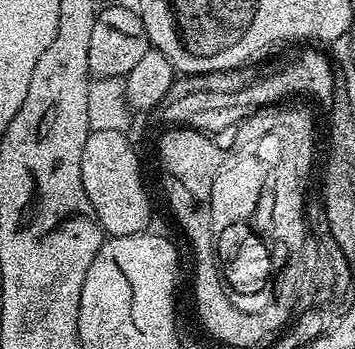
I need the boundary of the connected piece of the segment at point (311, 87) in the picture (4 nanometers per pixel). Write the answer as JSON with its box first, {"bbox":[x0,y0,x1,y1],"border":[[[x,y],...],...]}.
{"bbox":[162,49,337,136],"border":[[[311,49],[315,50],[305,51],[292,66],[287,66],[276,74],[267,74],[264,78],[241,87],[240,90],[191,90],[180,98],[172,97],[162,107],[163,118],[167,124],[175,128],[200,130],[203,134],[219,136],[222,130],[230,131],[233,124],[242,122],[254,111],[274,107],[284,100],[294,99],[296,97],[294,94],[308,94],[319,102],[330,104],[333,100],[333,88],[337,84],[337,74],[333,69],[332,59],[326,53],[323,55],[319,51],[322,49]]]}

